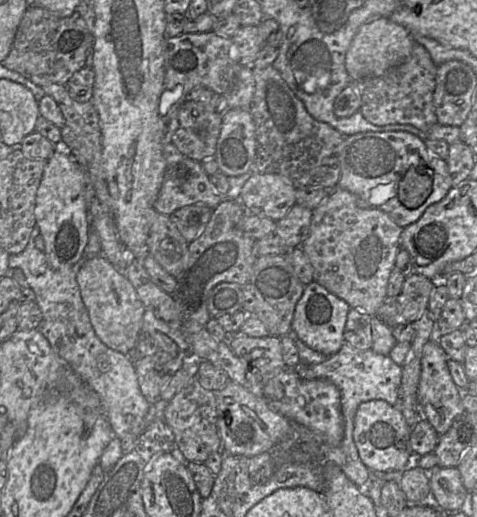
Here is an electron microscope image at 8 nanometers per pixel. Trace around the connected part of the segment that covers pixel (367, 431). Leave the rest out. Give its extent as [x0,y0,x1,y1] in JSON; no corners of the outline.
[353,400,413,471]

